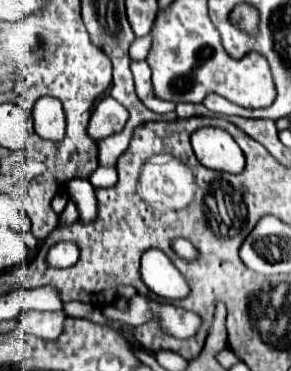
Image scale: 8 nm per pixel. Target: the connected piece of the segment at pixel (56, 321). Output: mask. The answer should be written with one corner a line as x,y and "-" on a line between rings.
28,312
28,314
20,314
18,322
20,328
32,336
38,336
42,340
56,340
60,338
62,330
64,330
64,320
66,314
64,312

